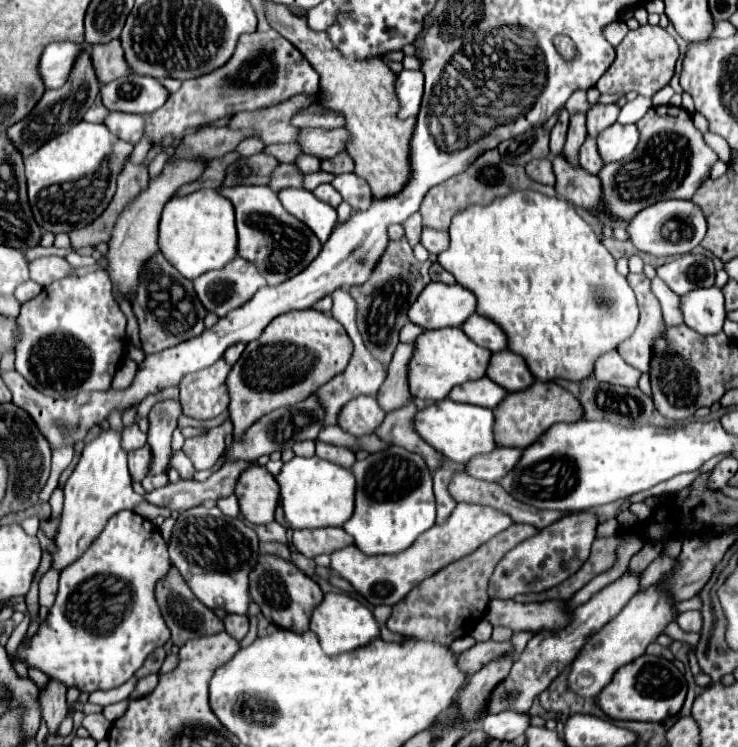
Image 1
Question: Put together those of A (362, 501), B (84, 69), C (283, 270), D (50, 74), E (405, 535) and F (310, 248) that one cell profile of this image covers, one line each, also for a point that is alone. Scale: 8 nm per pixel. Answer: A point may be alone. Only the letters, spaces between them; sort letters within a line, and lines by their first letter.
A E
B
C F
D

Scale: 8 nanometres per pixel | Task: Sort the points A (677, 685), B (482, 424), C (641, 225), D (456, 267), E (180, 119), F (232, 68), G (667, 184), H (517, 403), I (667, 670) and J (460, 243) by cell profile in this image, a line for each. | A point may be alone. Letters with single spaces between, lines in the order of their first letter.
A I
B
C
D J
E F
G
H

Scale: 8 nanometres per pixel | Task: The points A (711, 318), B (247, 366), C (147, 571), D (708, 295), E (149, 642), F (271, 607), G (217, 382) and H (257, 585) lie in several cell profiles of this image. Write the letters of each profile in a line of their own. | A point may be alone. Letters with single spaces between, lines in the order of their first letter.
A D
B
C E
F H
G

